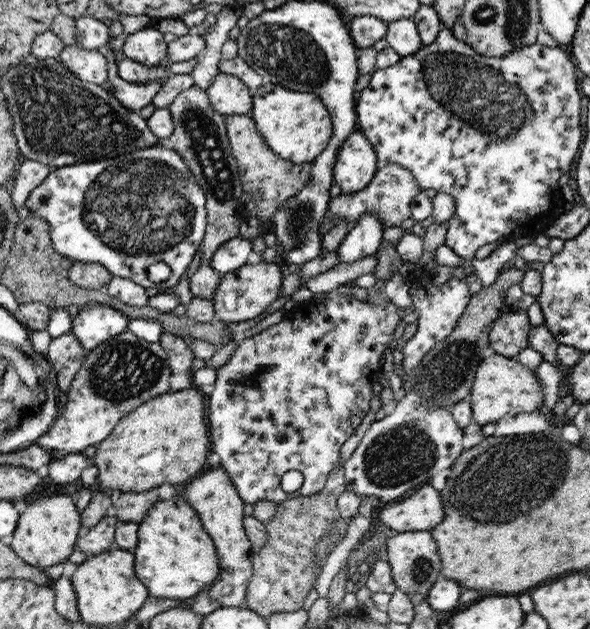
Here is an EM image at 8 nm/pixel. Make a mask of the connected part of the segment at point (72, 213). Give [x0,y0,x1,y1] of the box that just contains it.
[23,145,208,290]

